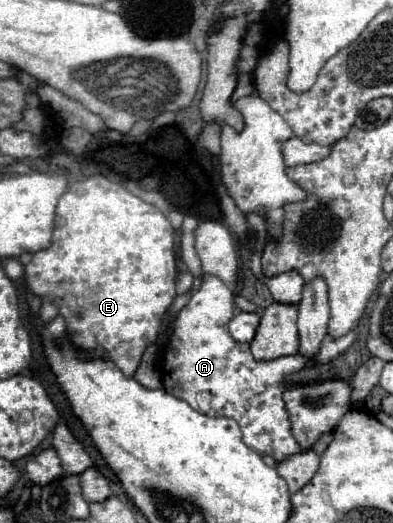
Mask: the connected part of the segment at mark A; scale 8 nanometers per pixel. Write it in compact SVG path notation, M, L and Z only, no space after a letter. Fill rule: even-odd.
M186 215L182 223L182 259L194 277L204 277L204 283L176 317L174 333L168 341L162 365L164 389L188 401L196 411L200 409L206 415L224 415L234 419L240 425L248 447L258 455L272 455L276 461L284 461L302 451L290 431L290 417L282 399L286 389L284 379L290 373L300 371L306 359L302 355L292 355L274 361L256 361L248 343L232 339L228 323L234 315L234 295L226 283L220 283L220 279L202 271L200 259L194 251L196 227L198 219ZM202 399L204 405L200 403Z

